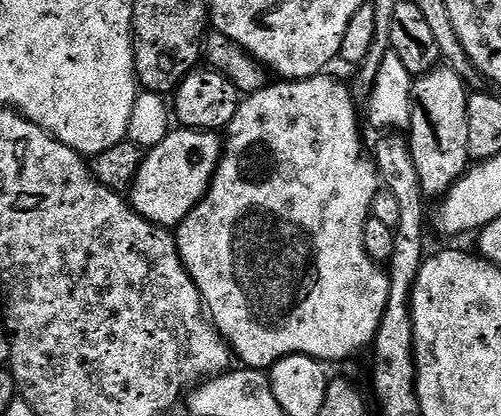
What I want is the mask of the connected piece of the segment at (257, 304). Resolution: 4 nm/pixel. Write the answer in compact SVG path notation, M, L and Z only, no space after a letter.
M322 73L311 78L281 80L277 86L268 84L261 92L248 94L240 101L237 116L233 116L225 131L225 149L207 195L174 231L179 255L193 284L197 284L201 292L211 325L230 346L232 355L238 361L240 358L244 367L253 370L270 371L277 360L290 354L309 356L324 364L343 362L363 349L366 351L374 343L381 316L385 316L385 304L389 300L389 273L365 252L363 240L364 225L370 217L373 196L379 189L378 171L363 154L355 110L357 104L350 87L329 75Z

